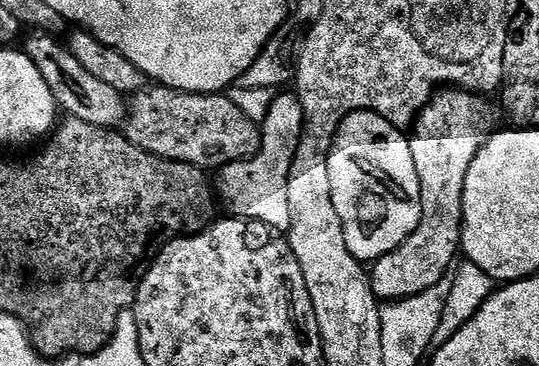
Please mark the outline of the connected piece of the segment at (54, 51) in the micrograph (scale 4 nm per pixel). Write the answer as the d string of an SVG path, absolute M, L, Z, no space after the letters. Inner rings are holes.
M36 32L31 37L28 46L26 45L26 53L30 56L30 60L34 60L34 68L38 68L38 72L42 72L42 80L46 80L46 88L50 88L57 107L65 115L78 120L86 120L86 124L109 128L119 127L125 121L125 95L110 88L110 84L96 79L95 76L90 76L90 72L86 72L86 68L82 68L82 64L78 64L78 60L74 60L67 45L60 43L59 46L56 43L59 41L53 35Z

